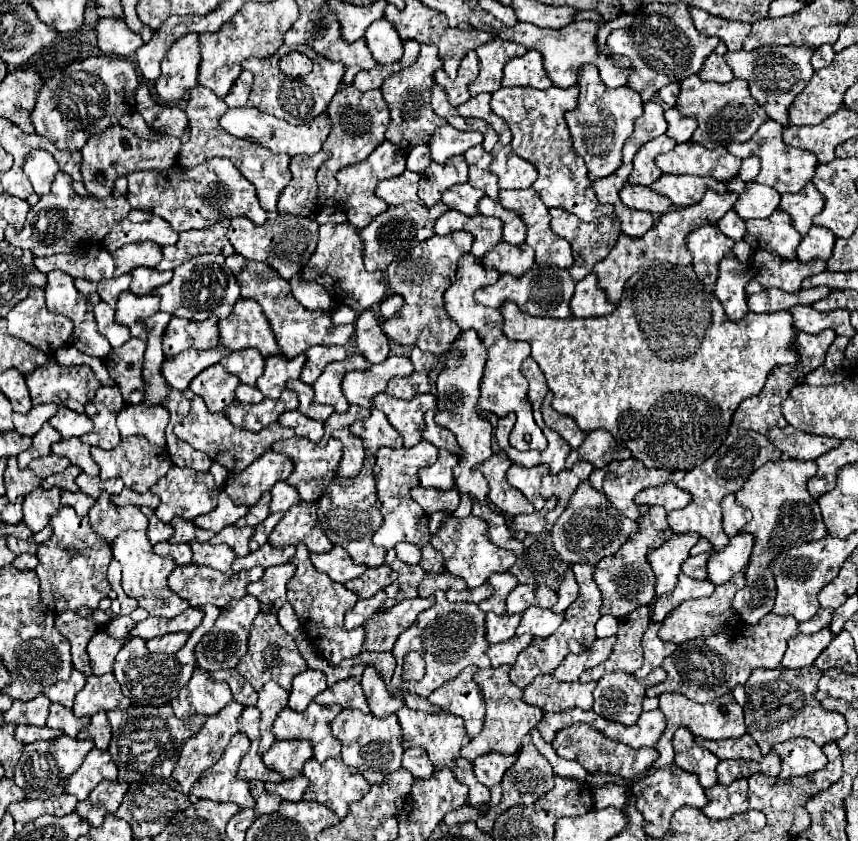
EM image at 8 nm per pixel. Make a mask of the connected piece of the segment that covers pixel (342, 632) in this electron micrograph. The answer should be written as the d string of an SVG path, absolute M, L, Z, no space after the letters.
M305 545L297 547L297 553L293 555L291 563L297 567L297 571L295 571L293 579L289 579L289 583L287 583L287 603L293 605L295 615L301 623L303 631L307 633L307 639L315 647L315 651L321 653L327 661L331 661L335 665L339 665L347 657L359 655L363 649L363 639L365 639L363 629L347 631L343 627L345 611L349 607L353 607L353 603L357 603L359 597L353 591L345 589L343 585L333 583L325 573L315 571L315 567L309 559L309 549Z

